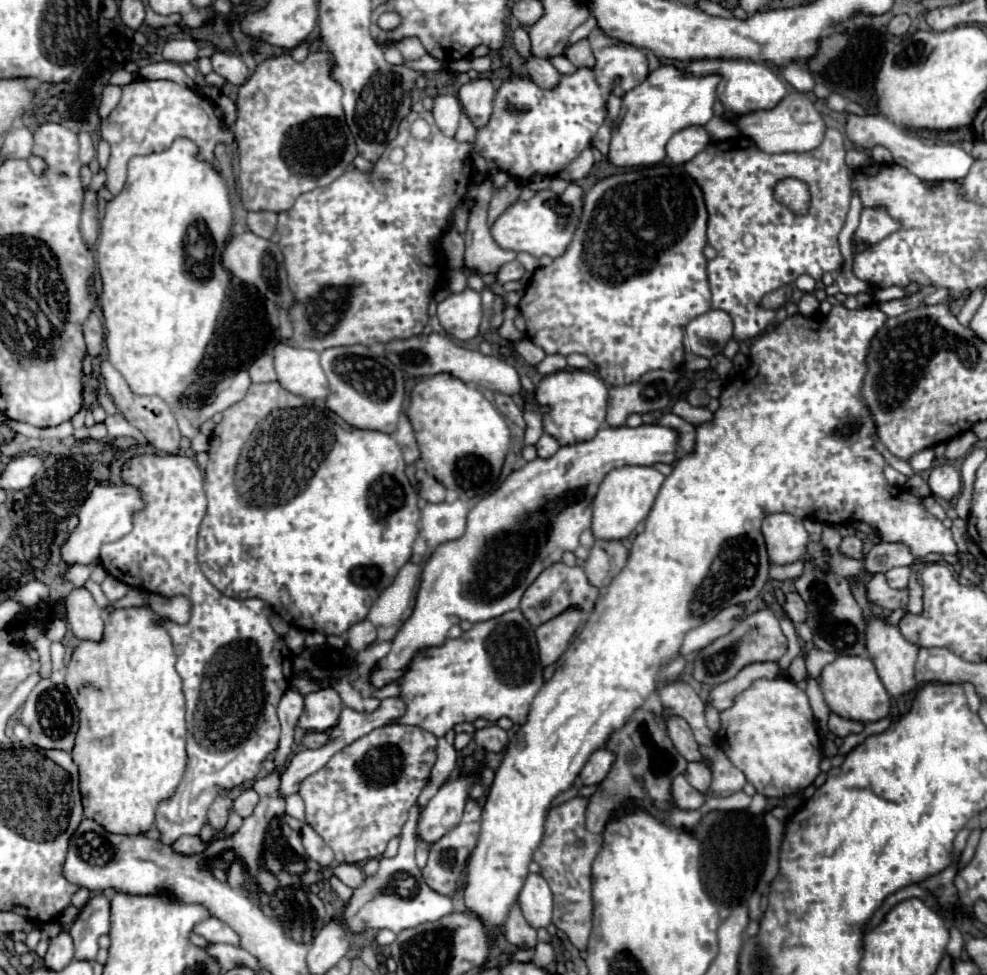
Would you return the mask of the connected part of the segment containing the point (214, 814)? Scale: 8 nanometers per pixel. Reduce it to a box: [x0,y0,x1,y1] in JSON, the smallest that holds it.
[208,796,232,828]

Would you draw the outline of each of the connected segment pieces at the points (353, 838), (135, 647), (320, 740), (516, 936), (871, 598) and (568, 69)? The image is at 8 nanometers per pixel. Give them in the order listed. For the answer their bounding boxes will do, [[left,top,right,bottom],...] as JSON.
[[298,724,436,864],[66,608,186,836],[302,732,330,750],[506,906,538,948],[866,574,908,610],[550,56,576,74]]

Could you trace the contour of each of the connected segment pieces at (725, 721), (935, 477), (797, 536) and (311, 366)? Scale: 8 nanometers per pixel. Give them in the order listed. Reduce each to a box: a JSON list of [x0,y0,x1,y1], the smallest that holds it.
[[716,678,822,798],[928,464,962,500],[762,514,808,564],[274,342,328,400]]

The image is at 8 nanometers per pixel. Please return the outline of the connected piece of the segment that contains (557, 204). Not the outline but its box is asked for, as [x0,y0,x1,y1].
[492,184,582,258]

